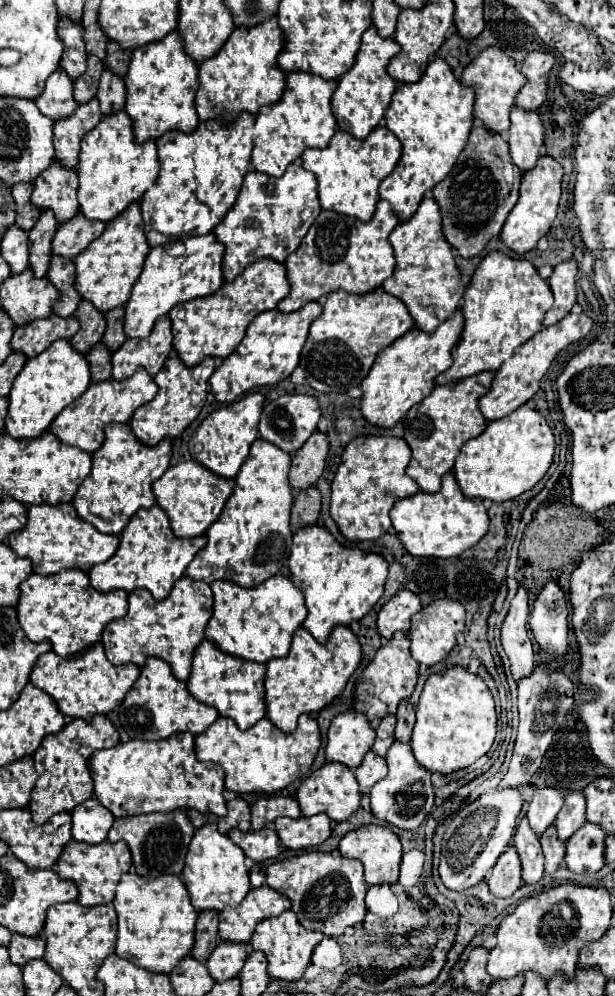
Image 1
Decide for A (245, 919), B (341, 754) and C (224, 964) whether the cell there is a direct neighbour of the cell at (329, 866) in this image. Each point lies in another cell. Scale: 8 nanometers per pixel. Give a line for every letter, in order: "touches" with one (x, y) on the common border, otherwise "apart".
A: touches (279, 892)
B: apart
C: apart

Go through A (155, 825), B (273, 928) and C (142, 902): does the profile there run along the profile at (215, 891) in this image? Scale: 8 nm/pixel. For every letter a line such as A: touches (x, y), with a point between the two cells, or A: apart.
A: touches (187, 852)
B: apart
C: touches (188, 894)

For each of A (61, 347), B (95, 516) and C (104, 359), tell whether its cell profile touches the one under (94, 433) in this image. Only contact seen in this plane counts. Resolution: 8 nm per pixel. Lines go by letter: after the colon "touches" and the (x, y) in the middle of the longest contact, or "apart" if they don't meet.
A: touches (68, 404)
B: touches (104, 433)
C: touches (101, 381)

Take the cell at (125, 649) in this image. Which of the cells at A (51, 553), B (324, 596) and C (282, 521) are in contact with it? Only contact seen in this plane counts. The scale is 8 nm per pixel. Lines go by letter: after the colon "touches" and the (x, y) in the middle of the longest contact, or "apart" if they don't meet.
A: apart
B: apart
C: touches (196, 580)

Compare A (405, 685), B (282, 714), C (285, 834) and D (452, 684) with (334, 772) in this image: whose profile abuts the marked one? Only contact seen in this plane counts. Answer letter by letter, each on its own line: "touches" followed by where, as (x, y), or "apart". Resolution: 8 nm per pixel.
A: apart
B: apart
C: touches (317, 814)
D: apart

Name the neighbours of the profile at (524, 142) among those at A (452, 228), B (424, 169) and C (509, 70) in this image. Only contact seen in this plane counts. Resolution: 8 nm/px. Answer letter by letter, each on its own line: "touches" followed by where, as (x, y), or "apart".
A: touches (510, 154)
B: apart
C: touches (509, 120)

